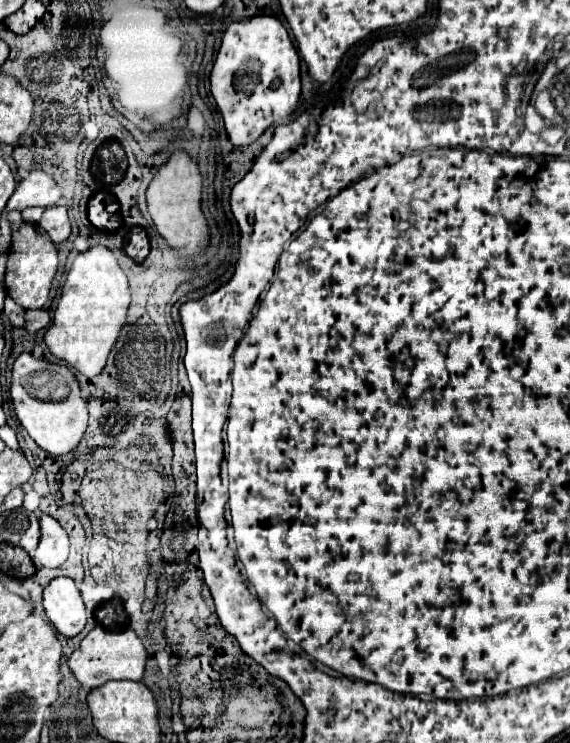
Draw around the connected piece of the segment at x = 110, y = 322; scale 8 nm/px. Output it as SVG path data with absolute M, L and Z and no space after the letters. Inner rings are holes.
M93 246L75 258L67 274L53 324L45 332L45 344L53 356L65 360L81 374L95 378L103 372L107 356L113 350L121 328L125 326L129 304L131 294L127 276L117 264L117 258L109 248Z

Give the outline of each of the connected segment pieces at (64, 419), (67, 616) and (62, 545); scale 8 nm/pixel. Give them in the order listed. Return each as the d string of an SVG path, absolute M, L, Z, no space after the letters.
M21 354L13 366L11 400L23 428L49 454L69 454L81 442L87 428L87 402L83 400L79 384L67 366Z
M55 578L43 592L43 606L51 624L65 638L77 636L87 624L81 592L71 578Z
M43 514L41 516L41 542L35 550L37 568L59 568L69 556L69 536L57 520Z

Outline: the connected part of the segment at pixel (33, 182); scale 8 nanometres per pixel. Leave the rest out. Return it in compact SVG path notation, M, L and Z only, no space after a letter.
M31 170L29 176L25 180L21 180L13 192L13 196L9 198L9 204L5 206L5 212L9 210L25 210L31 206L39 206L39 208L49 208L55 206L59 200L63 198L57 182L41 172L41 170Z

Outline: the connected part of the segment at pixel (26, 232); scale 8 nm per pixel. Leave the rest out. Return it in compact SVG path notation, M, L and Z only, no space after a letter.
M21 222L11 226L11 246L9 246L9 260L7 260L7 274L5 274L5 288L7 294L27 310L39 310L49 300L51 284L59 268L57 248L47 232L37 228L37 224Z

